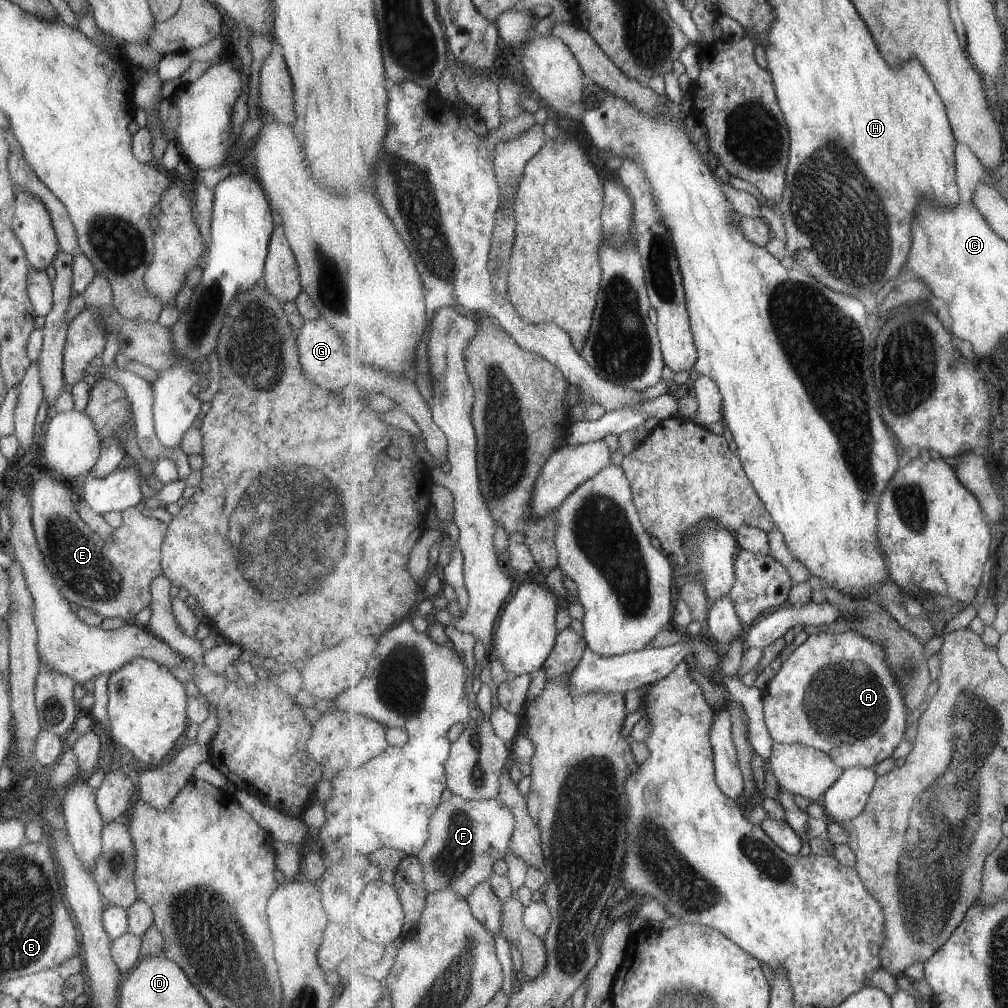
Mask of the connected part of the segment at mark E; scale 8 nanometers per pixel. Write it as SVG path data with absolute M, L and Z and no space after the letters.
M48 472L32 486L31 520L44 564L52 572L58 590L68 602L76 602L105 619L121 618L132 623L136 614L151 604L150 582L163 574L161 546L168 524L155 517L143 516L142 510L130 507L121 512L122 526L114 532L114 540L108 542L88 528L88 524L75 508L76 501L70 488L55 480Z

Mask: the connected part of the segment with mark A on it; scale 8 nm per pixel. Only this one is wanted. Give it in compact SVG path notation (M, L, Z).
M824 632L814 633L807 641L800 644L800 646L785 660L783 667L780 669L778 676L770 682L770 686L763 692L764 709L765 709L765 722L768 726L771 738L775 742L781 742L784 744L805 744L806 746L816 747L823 750L828 754L831 754L834 758L834 762L844 768L847 771L854 766L864 767L876 767L880 762L888 758L892 758L894 750L904 742L908 728L908 704L906 704L906 698L904 698L904 690L898 682L898 676L896 672L892 670L890 662L888 662L888 652L886 648L880 644L880 642L874 642L870 638L866 638L864 634L860 632L844 632L844 634L826 634Z

